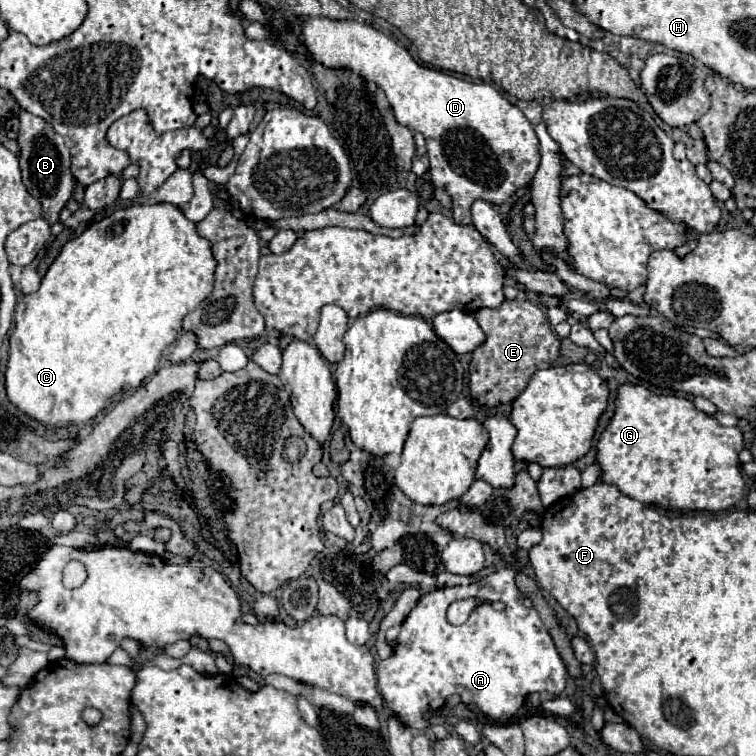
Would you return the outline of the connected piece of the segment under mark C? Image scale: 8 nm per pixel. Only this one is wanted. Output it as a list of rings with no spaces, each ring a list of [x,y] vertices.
[[[133,204],[129,208],[115,210],[111,216],[103,218],[101,222],[91,224],[79,238],[73,238],[63,246],[61,254],[55,258],[55,262],[49,266],[47,274],[43,276],[41,288],[33,294],[23,296],[21,302],[15,306],[15,316],[13,316],[15,330],[9,338],[9,362],[7,362],[7,370],[5,370],[5,390],[7,390],[9,402],[13,406],[17,406],[23,414],[27,414],[29,418],[43,424],[47,428],[47,432],[53,432],[55,428],[63,428],[63,426],[71,426],[71,424],[89,422],[99,412],[103,412],[119,392],[141,386],[141,382],[155,372],[155,366],[159,364],[163,350],[177,340],[183,318],[211,294],[215,266],[217,266],[217,262],[211,254],[211,244],[197,234],[195,224],[191,220],[187,220],[185,214],[177,206]]]

